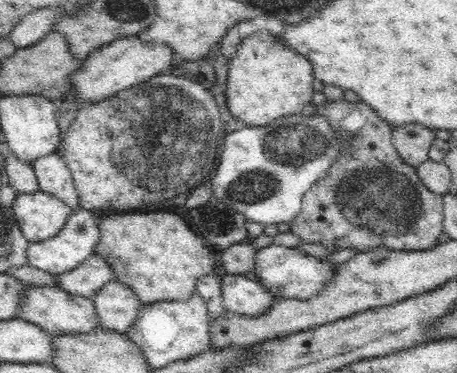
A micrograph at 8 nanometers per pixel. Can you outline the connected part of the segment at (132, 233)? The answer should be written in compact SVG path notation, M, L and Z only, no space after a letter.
M144 211L114 212L98 218L100 239L93 254L98 254L112 268L113 280L126 284L137 295L142 305L161 301L181 302L189 300L196 292L197 280L204 274L214 271L213 254L215 251L197 236L193 229L179 214L171 212Z

